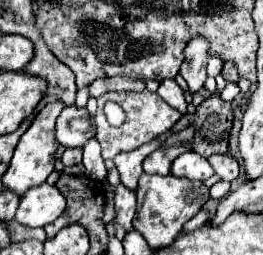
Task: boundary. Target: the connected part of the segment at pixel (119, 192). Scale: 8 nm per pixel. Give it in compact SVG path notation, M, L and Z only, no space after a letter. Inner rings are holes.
M123 184L115 186L115 220L127 230L131 230L131 220L135 218L137 202L135 202L135 192L127 190Z

